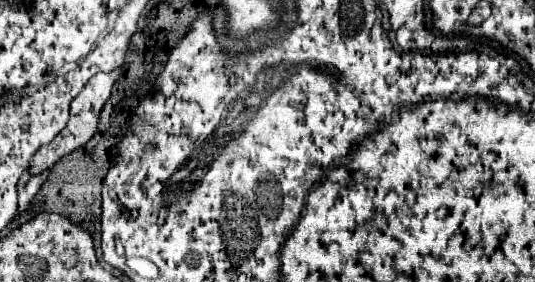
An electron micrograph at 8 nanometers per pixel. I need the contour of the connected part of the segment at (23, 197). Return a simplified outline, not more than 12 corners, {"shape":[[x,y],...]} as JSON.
{"shape":[[22,174],[18,180],[18,212],[28,210],[46,176]]}

